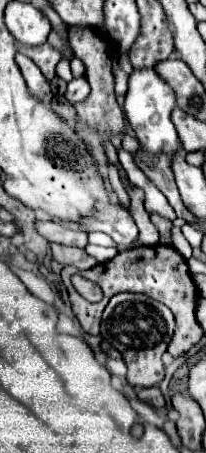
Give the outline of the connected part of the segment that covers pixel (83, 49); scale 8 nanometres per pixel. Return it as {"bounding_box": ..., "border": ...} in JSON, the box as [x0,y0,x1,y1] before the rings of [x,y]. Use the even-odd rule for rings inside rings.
{"bounding_box":[69,27,125,173],"border":[[[69,27],[69,43],[71,43],[75,57],[79,57],[85,63],[85,77],[91,85],[89,97],[85,101],[73,105],[79,115],[79,123],[75,125],[75,129],[91,147],[93,157],[97,159],[99,171],[107,173],[107,155],[103,149],[103,141],[107,141],[111,137],[111,133],[123,133],[123,125],[125,125],[123,111],[117,105],[115,93],[113,93],[113,73],[111,73],[109,49],[107,49],[105,41],[101,37],[97,37],[97,33],[91,27]]]}

